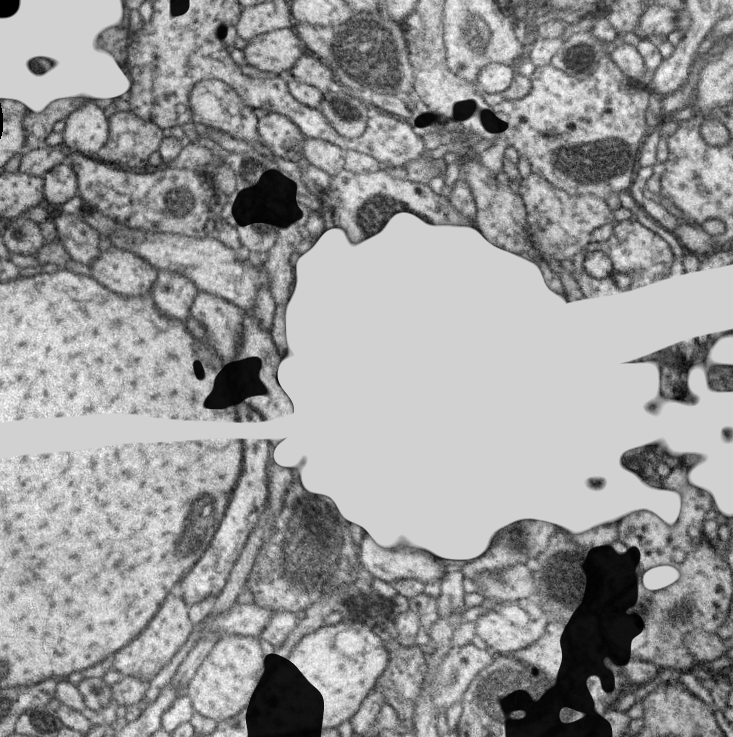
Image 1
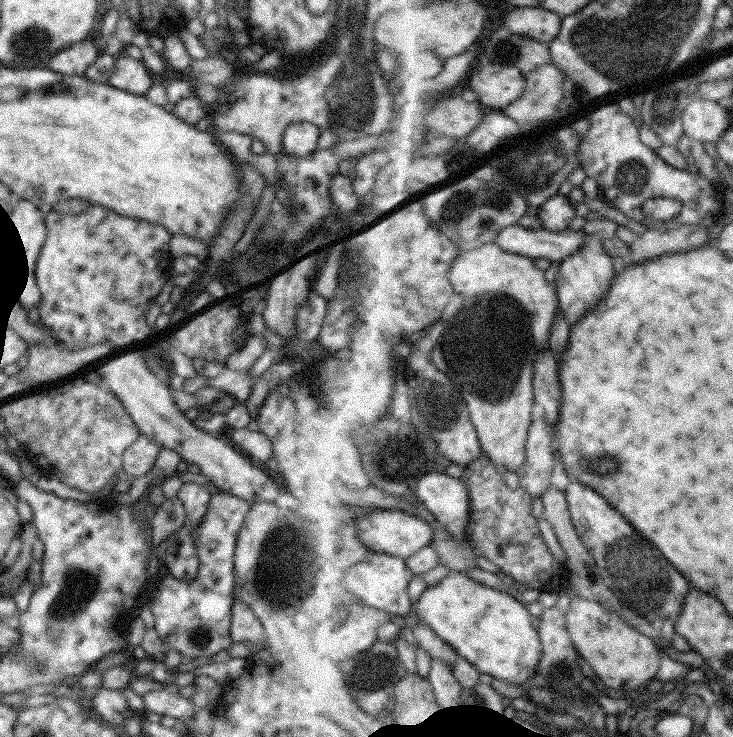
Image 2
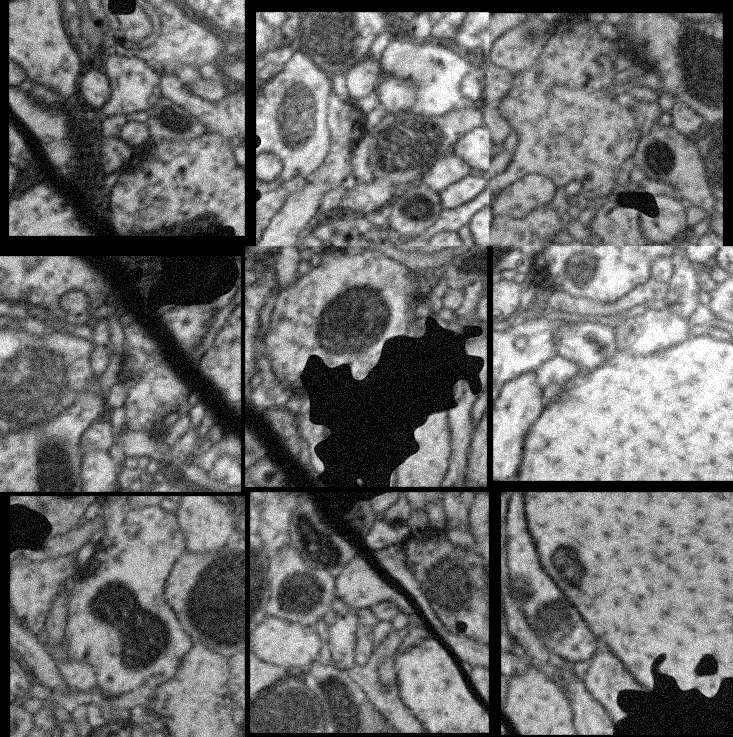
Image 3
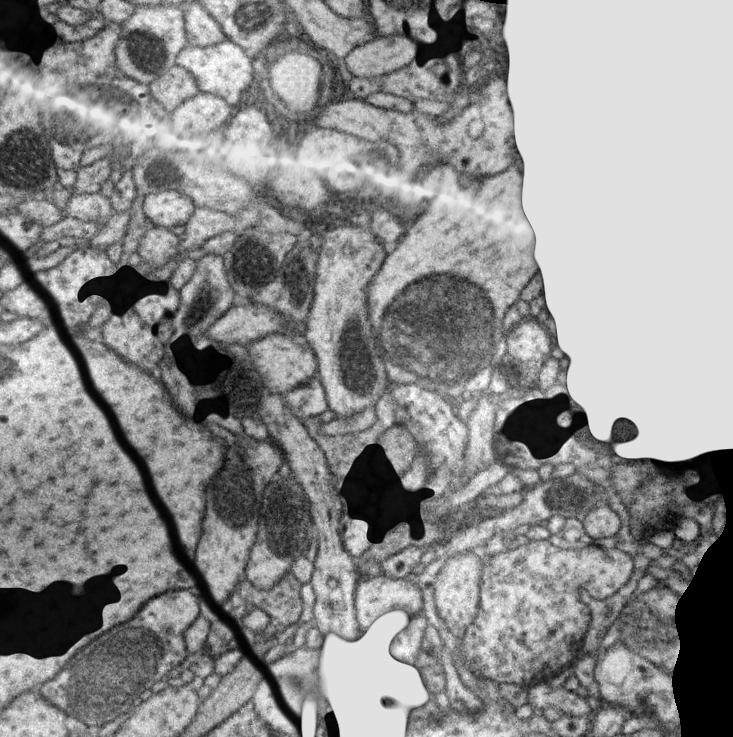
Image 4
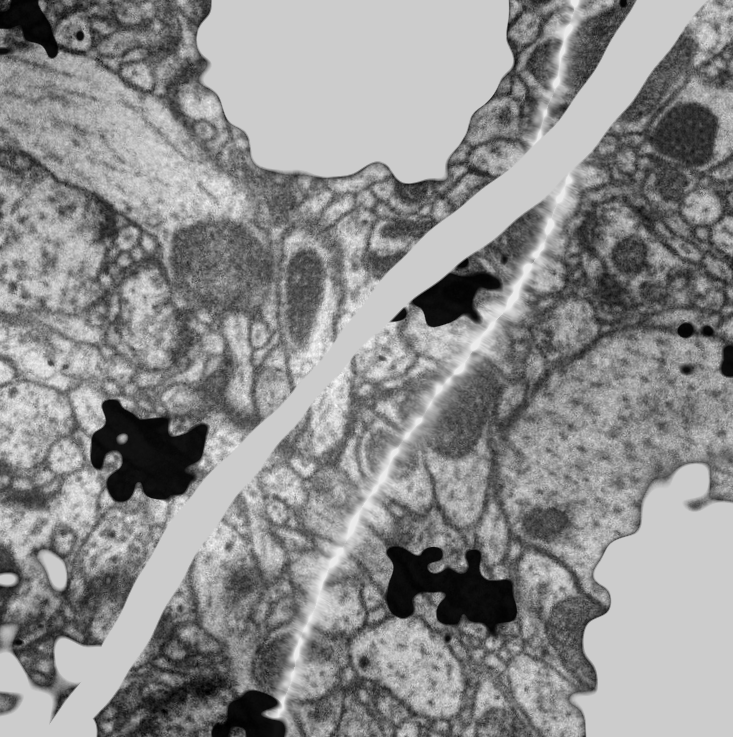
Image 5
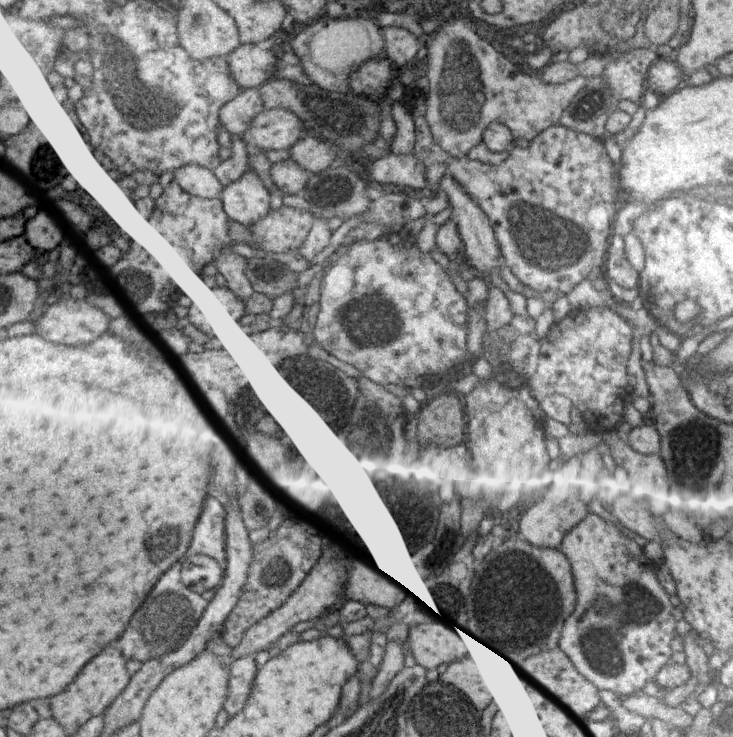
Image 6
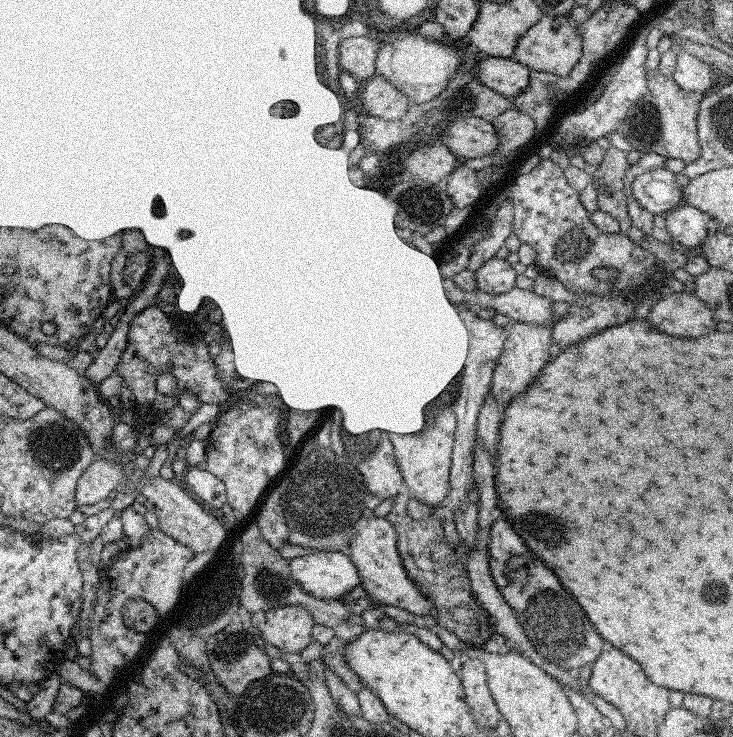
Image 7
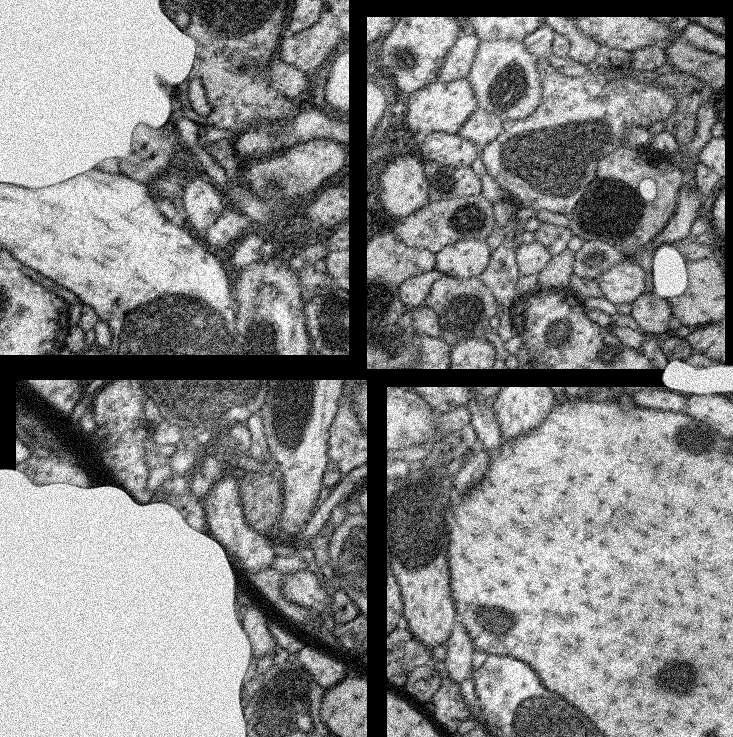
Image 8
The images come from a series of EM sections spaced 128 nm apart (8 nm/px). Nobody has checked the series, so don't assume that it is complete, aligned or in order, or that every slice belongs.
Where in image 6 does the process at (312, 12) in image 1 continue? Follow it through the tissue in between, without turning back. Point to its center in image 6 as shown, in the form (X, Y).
(329, 49)

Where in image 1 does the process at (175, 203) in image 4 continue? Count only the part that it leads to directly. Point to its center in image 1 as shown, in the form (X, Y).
(282, 137)

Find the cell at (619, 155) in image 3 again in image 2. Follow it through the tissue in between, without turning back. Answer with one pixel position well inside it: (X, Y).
(657, 3)

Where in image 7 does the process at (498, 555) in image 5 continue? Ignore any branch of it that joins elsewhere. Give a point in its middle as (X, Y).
(478, 343)

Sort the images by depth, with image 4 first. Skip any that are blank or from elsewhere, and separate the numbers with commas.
4, 8, 5, 2, 7, 6, 3, 1

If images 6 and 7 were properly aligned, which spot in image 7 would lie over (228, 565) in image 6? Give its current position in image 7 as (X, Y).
(490, 563)

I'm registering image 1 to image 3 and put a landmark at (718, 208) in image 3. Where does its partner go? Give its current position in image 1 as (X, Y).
(35, 126)

